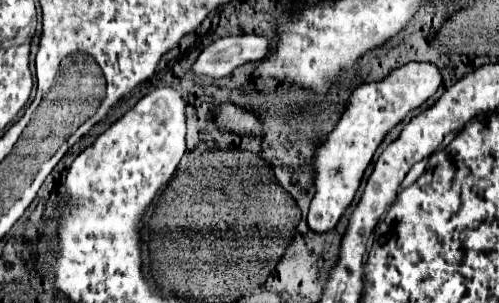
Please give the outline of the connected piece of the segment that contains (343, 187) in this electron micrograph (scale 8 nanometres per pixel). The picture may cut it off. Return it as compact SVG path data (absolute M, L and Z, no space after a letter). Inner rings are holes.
M409 62L379 82L361 84L337 122L335 130L325 138L323 146L315 152L315 196L311 200L311 208L307 214L309 228L317 234L325 234L333 230L349 204L355 198L355 192L361 184L363 172L371 162L381 140L397 126L413 108L419 108L437 88L443 84L441 70L431 62Z

